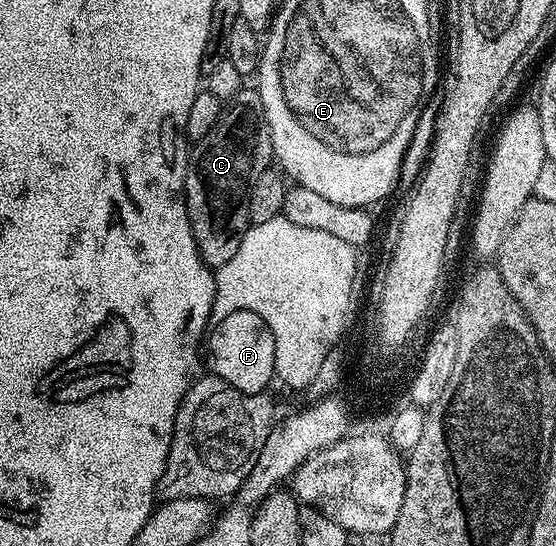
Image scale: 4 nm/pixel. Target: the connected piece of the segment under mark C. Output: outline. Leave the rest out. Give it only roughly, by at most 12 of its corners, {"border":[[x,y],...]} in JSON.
{"border":[[243,87],[193,146],[186,210],[205,265],[236,255],[273,155]]}

